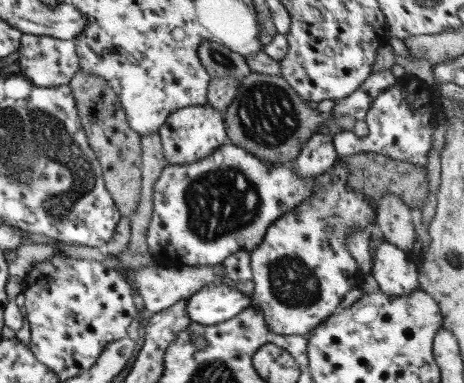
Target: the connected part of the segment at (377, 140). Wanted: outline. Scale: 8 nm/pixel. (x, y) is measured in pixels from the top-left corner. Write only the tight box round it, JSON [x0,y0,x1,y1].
[331,76,441,166]

